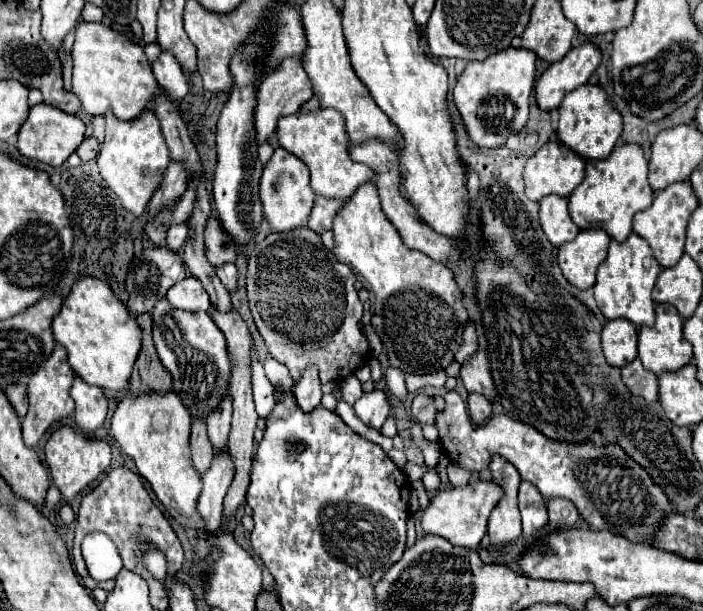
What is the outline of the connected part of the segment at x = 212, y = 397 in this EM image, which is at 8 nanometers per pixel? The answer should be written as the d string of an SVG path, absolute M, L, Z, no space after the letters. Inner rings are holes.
M164 297L152 311L152 333L156 351L174 379L174 393L184 401L194 417L210 413L226 393L230 379L226 339L212 317L198 311L180 311L172 307Z

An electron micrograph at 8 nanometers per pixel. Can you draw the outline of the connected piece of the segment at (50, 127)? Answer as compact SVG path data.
M40 103L30 109L30 115L18 133L18 151L24 157L38 159L42 163L56 167L62 165L84 139L86 139L86 123L78 115L70 115L52 105Z

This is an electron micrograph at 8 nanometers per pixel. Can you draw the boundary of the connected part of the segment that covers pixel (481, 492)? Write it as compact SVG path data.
M470 481L464 487L442 487L430 497L430 505L420 511L420 527L428 535L440 535L452 545L476 549L486 533L486 523L490 511L502 499L504 491L492 481Z

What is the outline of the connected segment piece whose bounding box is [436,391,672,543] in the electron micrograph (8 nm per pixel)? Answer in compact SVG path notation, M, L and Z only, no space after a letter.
M450 391L446 397L446 409L438 413L436 427L440 431L440 445L452 461L470 471L488 469L490 455L500 453L522 475L522 479L534 483L538 491L548 497L570 499L580 511L582 519L594 529L608 529L610 533L624 535L636 543L648 543L658 529L662 517L672 511L664 491L648 477L648 473L630 459L618 445L596 447L592 443L568 445L552 441L532 427L510 419L508 415L496 415L486 423L474 423L462 397Z

